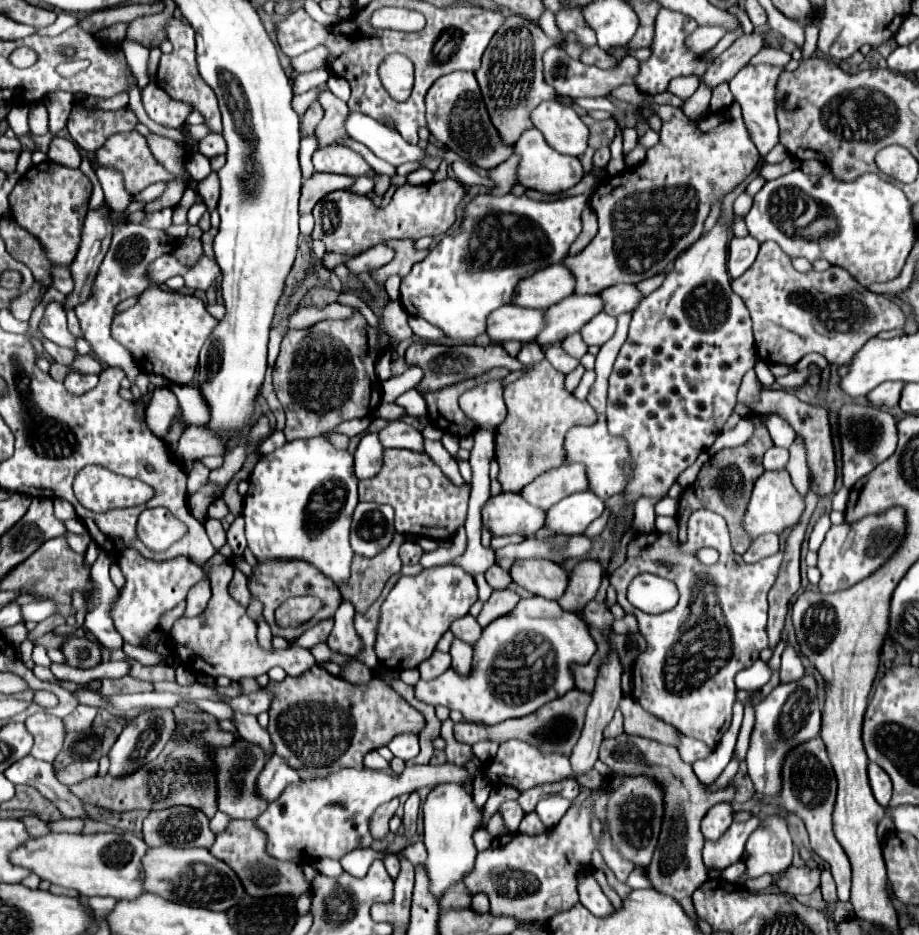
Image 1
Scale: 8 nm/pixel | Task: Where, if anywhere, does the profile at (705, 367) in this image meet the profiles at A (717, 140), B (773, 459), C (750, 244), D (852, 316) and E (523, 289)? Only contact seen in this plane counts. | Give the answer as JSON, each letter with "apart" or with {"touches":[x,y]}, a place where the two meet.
{"A":{"touches":[684,251]},"B":"apart","C":{"touches":[726,258]},"D":{"touches":[749,316]},"E":"apart"}

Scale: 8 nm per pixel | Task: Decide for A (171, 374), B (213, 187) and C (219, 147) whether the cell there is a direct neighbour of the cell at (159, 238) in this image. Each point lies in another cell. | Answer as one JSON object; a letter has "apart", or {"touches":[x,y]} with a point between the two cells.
{"A":{"touches":[122,345]},"B":"apart","C":"apart"}

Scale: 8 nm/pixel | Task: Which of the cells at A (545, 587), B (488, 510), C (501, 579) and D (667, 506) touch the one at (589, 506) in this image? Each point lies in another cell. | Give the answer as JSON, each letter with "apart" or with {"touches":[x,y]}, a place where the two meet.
{"A":"apart","B":{"touches":[542,519]},"C":"apart","D":"apart"}

